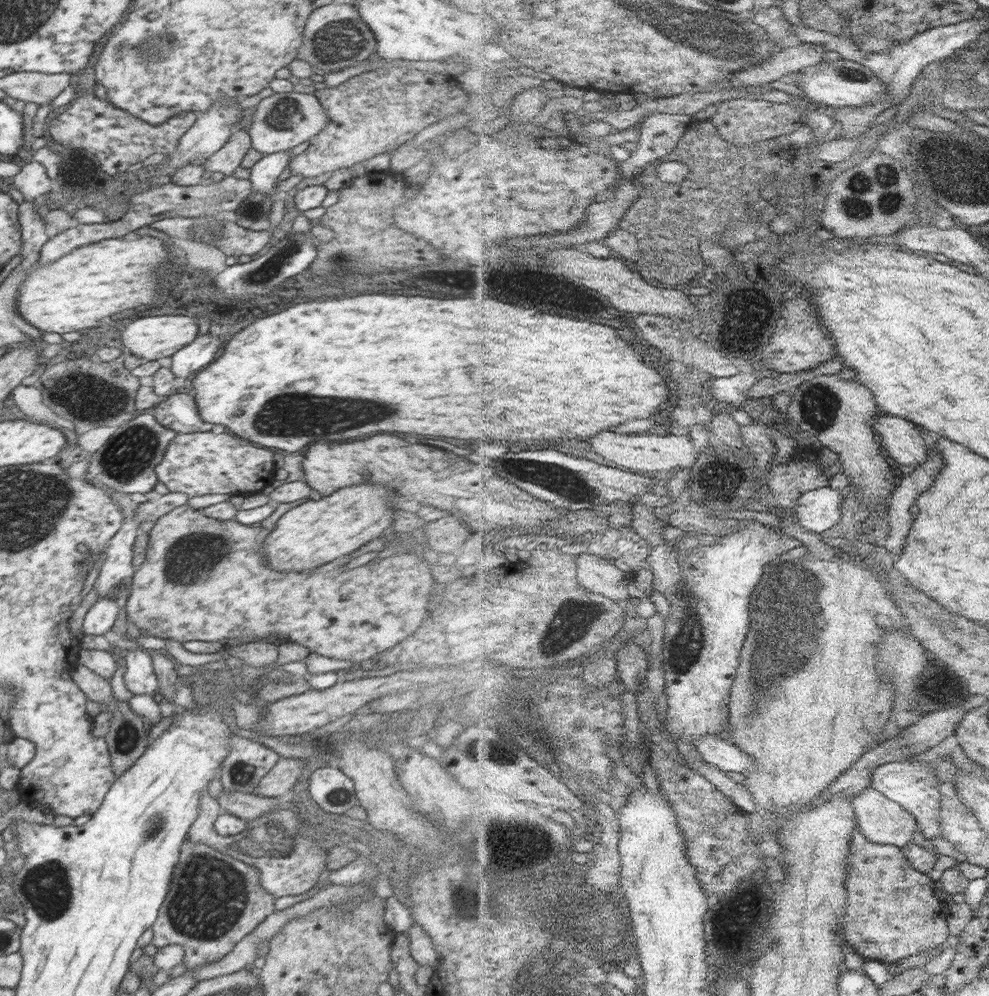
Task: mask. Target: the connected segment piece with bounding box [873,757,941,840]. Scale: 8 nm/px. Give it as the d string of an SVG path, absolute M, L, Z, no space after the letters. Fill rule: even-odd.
M908 758L904 761L892 761L876 767L873 774L873 785L888 798L902 803L916 816L919 830L918 835L928 840L940 836L937 825L940 812L940 789L933 768L928 761Z

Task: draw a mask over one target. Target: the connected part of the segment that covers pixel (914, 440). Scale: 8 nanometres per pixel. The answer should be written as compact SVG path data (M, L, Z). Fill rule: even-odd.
M881 411L871 423L882 446L901 464L916 468L929 459L928 449L920 435L920 426L915 422Z

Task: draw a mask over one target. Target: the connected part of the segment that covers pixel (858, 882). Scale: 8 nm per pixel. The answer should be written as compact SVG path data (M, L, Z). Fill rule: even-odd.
M860 825L852 841L847 887L847 916L841 920L844 938L865 960L900 962L920 952L940 950L950 936L946 916L940 916L943 906L934 895L934 880L912 864L903 848L872 841Z

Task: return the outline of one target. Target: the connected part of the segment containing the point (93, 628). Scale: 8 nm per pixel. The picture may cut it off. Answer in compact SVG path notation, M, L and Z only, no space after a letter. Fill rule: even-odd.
M99 598L84 617L83 632L85 634L94 634L94 636L104 635L114 628L120 608L116 600Z

